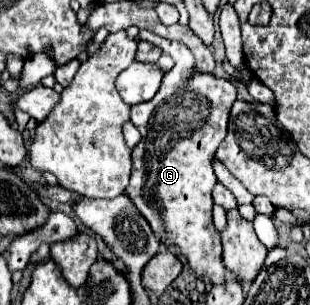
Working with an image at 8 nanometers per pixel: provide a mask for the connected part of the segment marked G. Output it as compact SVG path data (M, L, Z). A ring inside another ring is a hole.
M147 29L139 31L139 39L147 39L161 47L163 53L169 53L175 67L163 79L159 93L151 101L139 103L131 109L135 127L141 131L143 139L133 149L133 175L125 191L151 223L155 235L159 235L167 247L177 247L177 253L187 259L197 279L213 285L225 283L227 269L221 257L221 235L211 219L211 193L217 183L213 157L227 135L229 111L237 99L235 85L213 73L195 73L193 53L177 41L163 39Z

